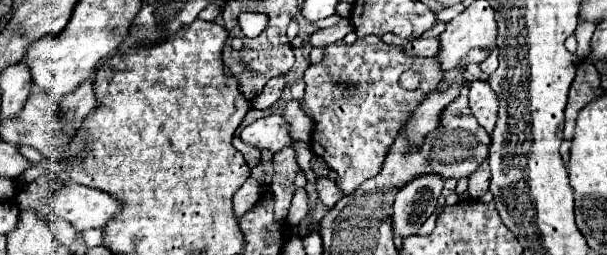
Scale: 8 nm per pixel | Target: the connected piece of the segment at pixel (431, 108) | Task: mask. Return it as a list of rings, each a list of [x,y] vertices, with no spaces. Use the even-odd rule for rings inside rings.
[[[463,67],[447,71],[443,75],[443,79],[453,81],[453,87],[449,87],[443,93],[439,93],[439,91],[429,93],[423,99],[423,103],[415,109],[415,113],[409,117],[407,125],[401,129],[401,133],[405,133],[407,141],[411,143],[411,149],[417,149],[423,143],[423,137],[431,129],[435,129],[435,125],[439,125],[439,113],[451,103],[451,99],[455,99],[459,95],[459,85],[463,83],[463,77],[459,77],[461,71],[463,71]]]

